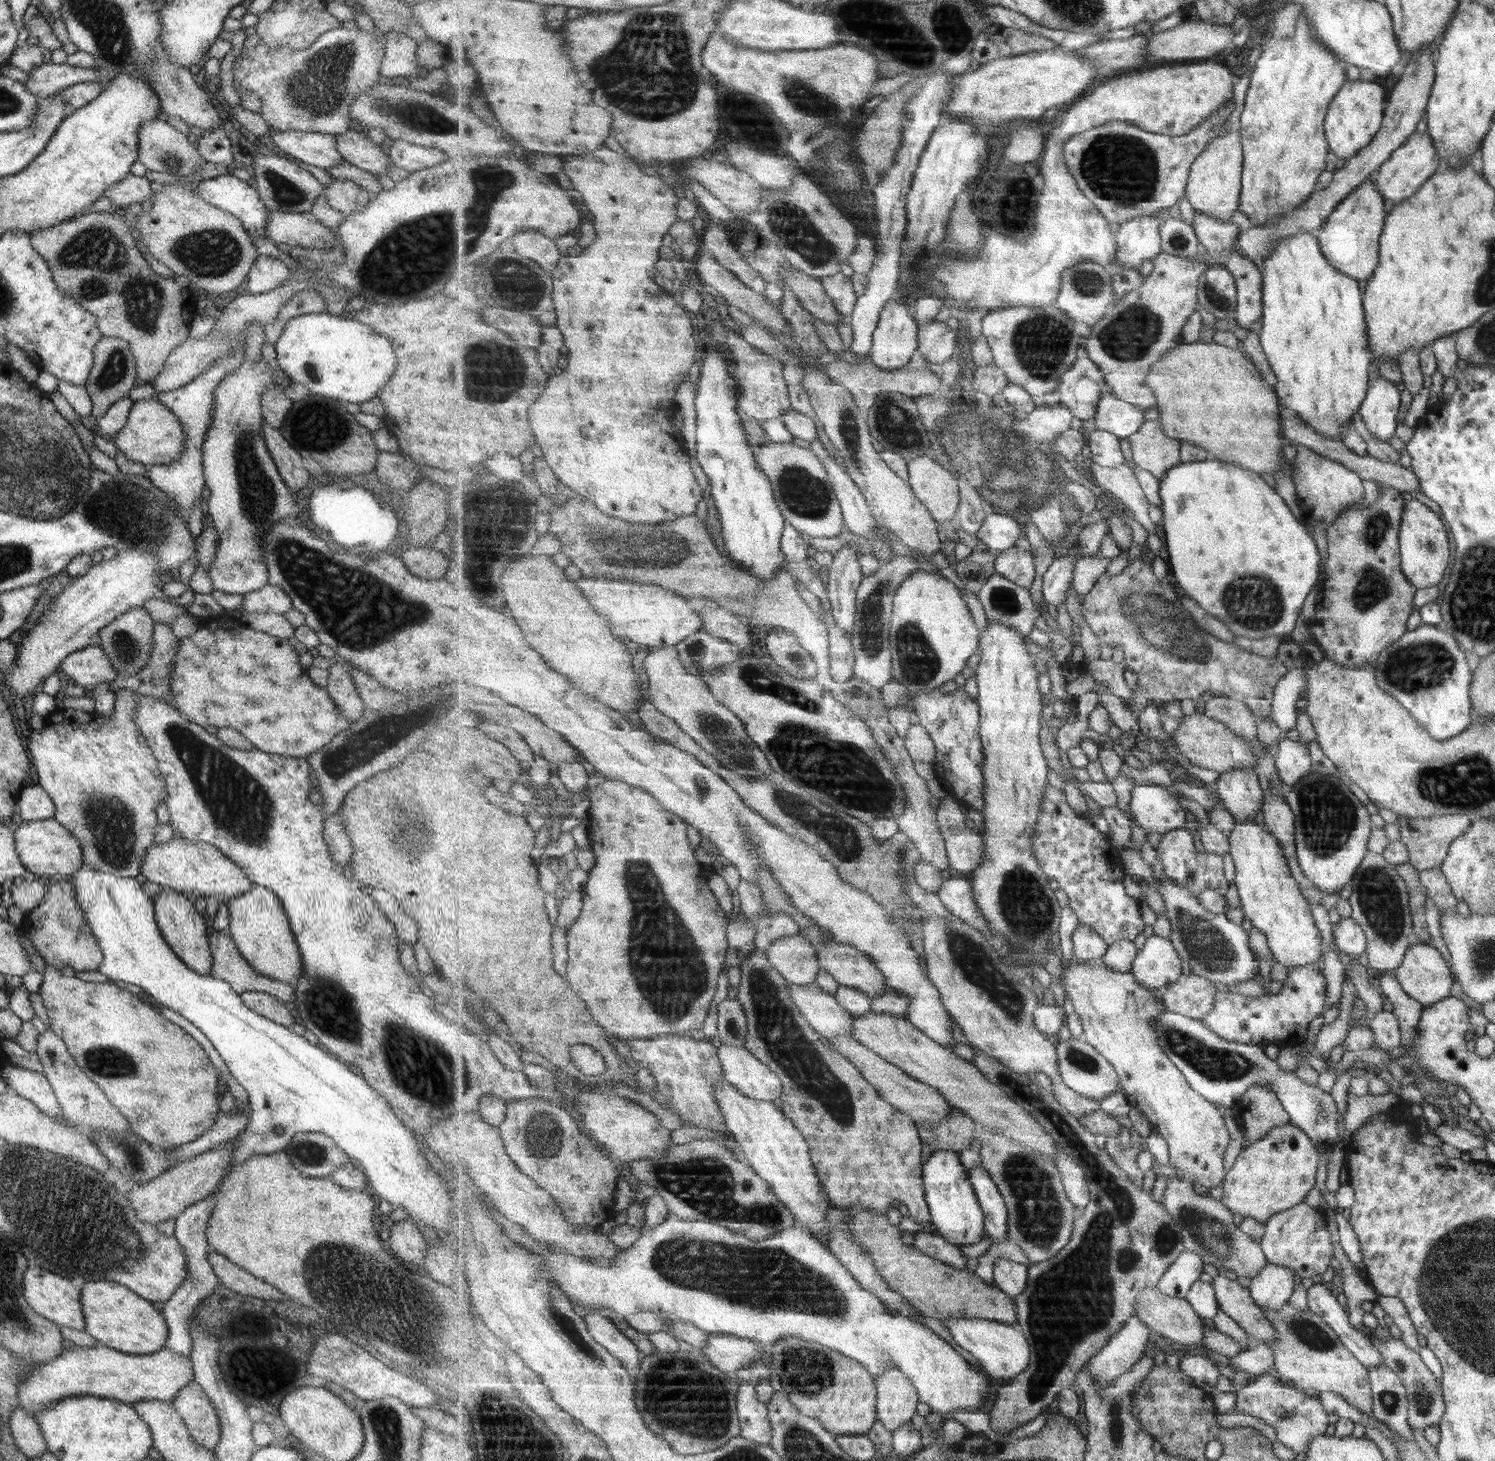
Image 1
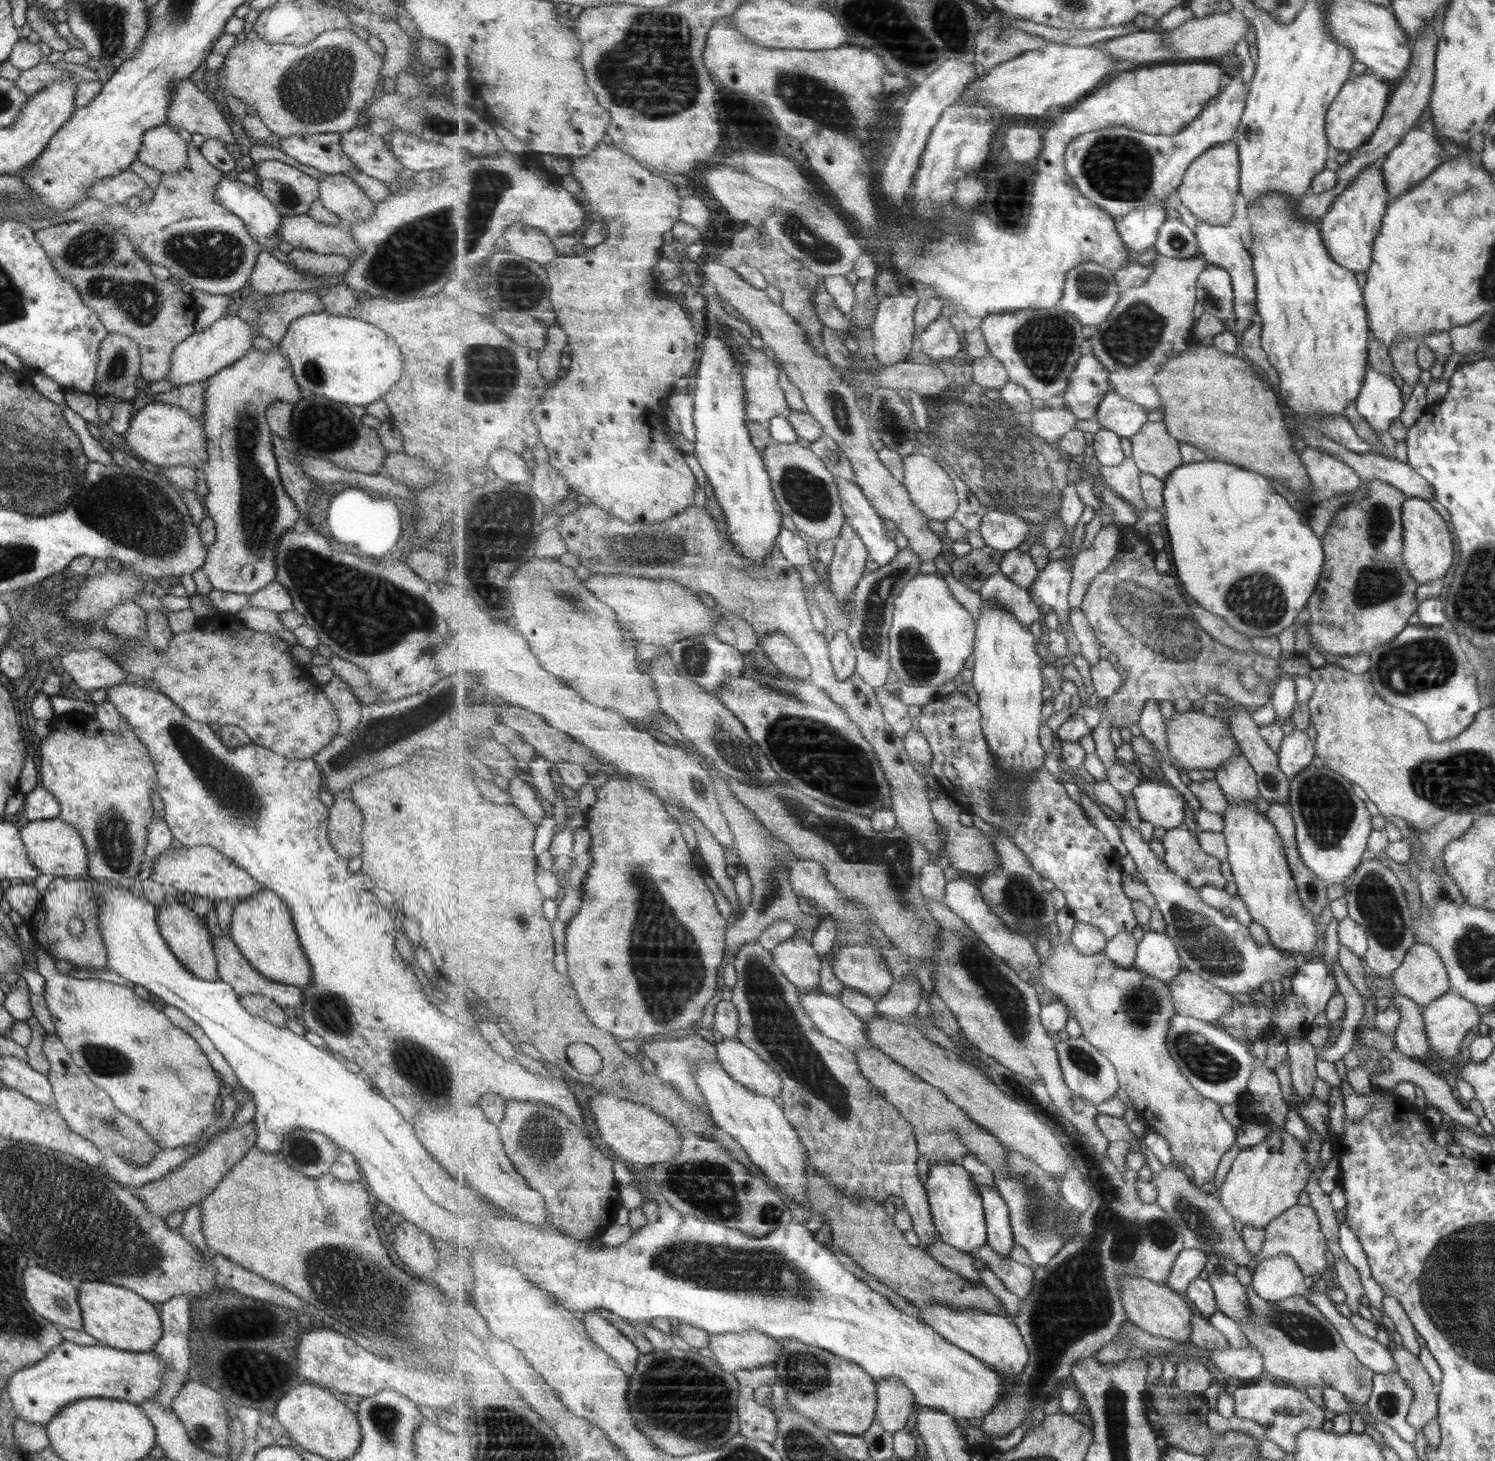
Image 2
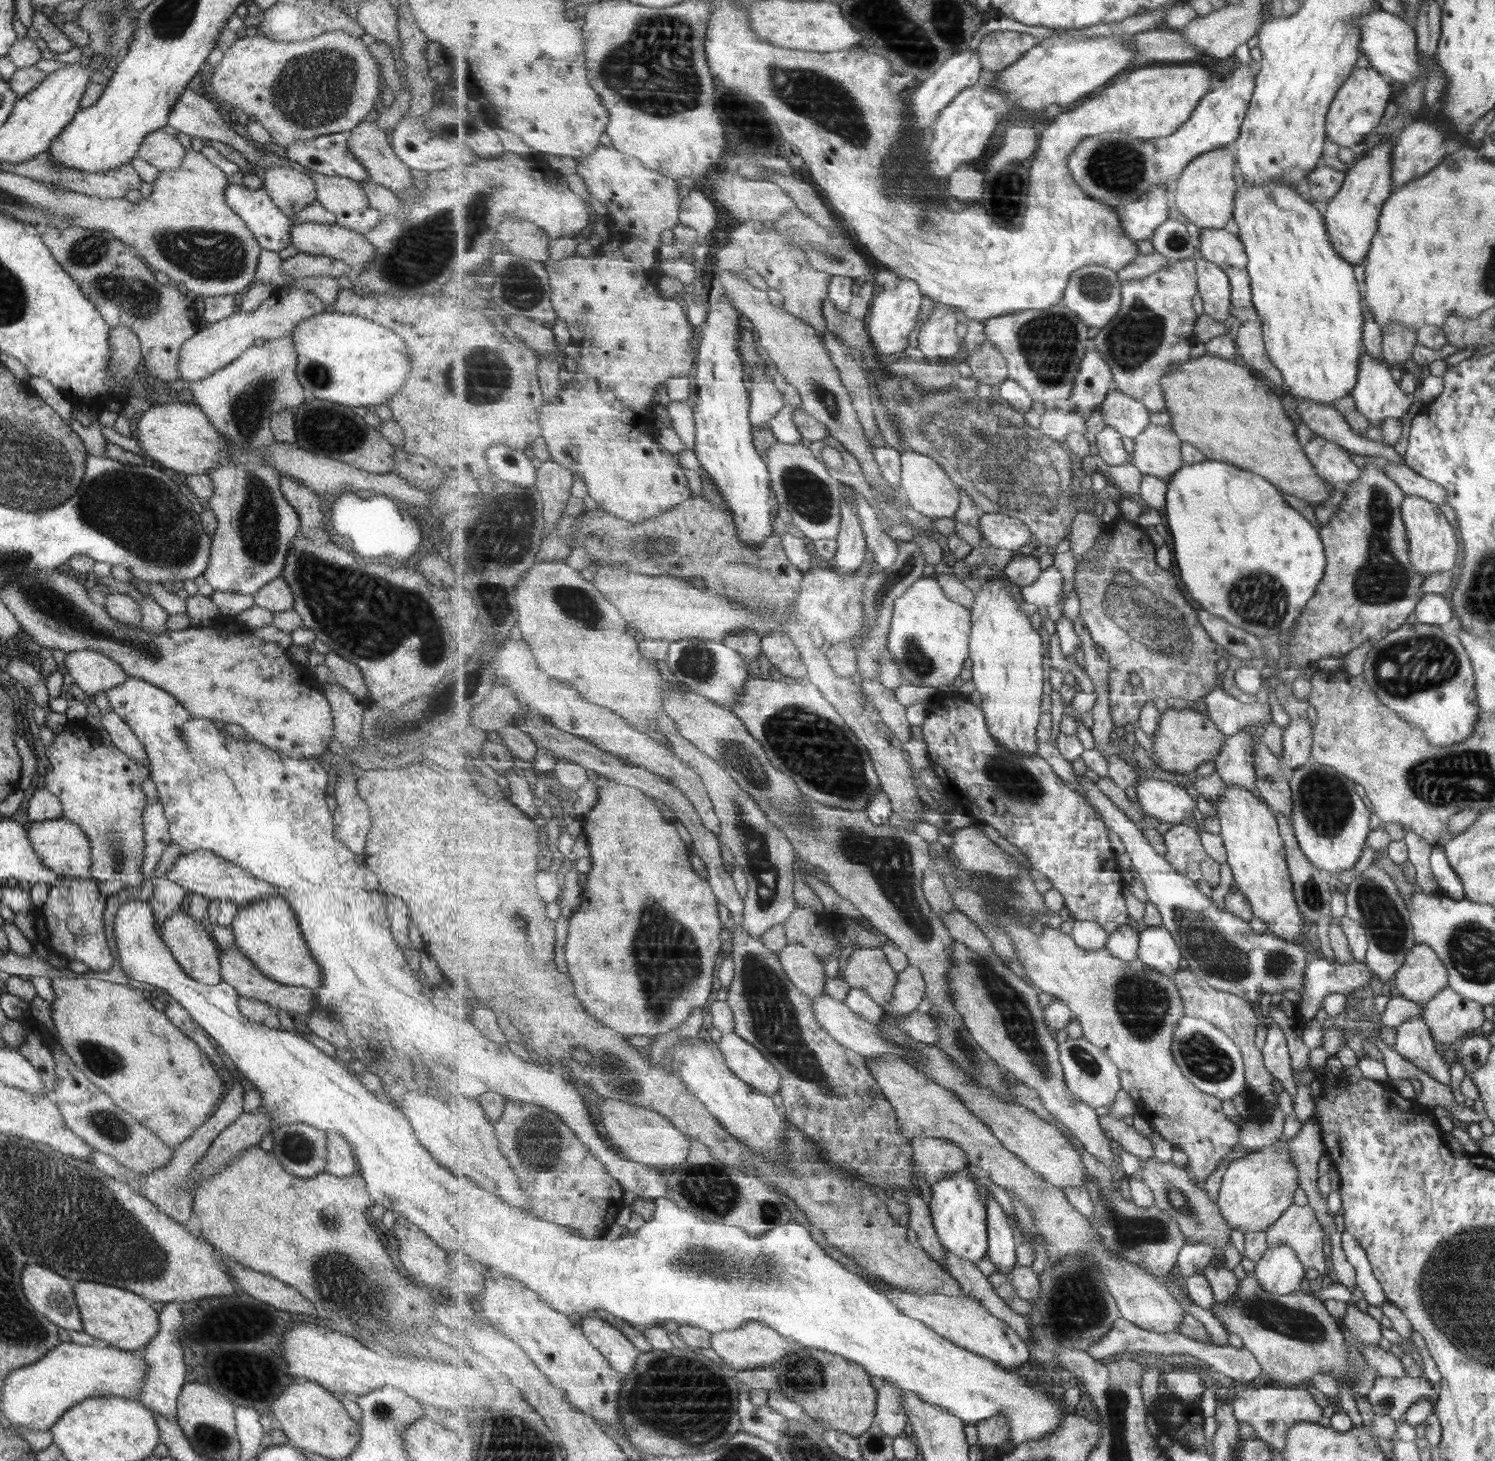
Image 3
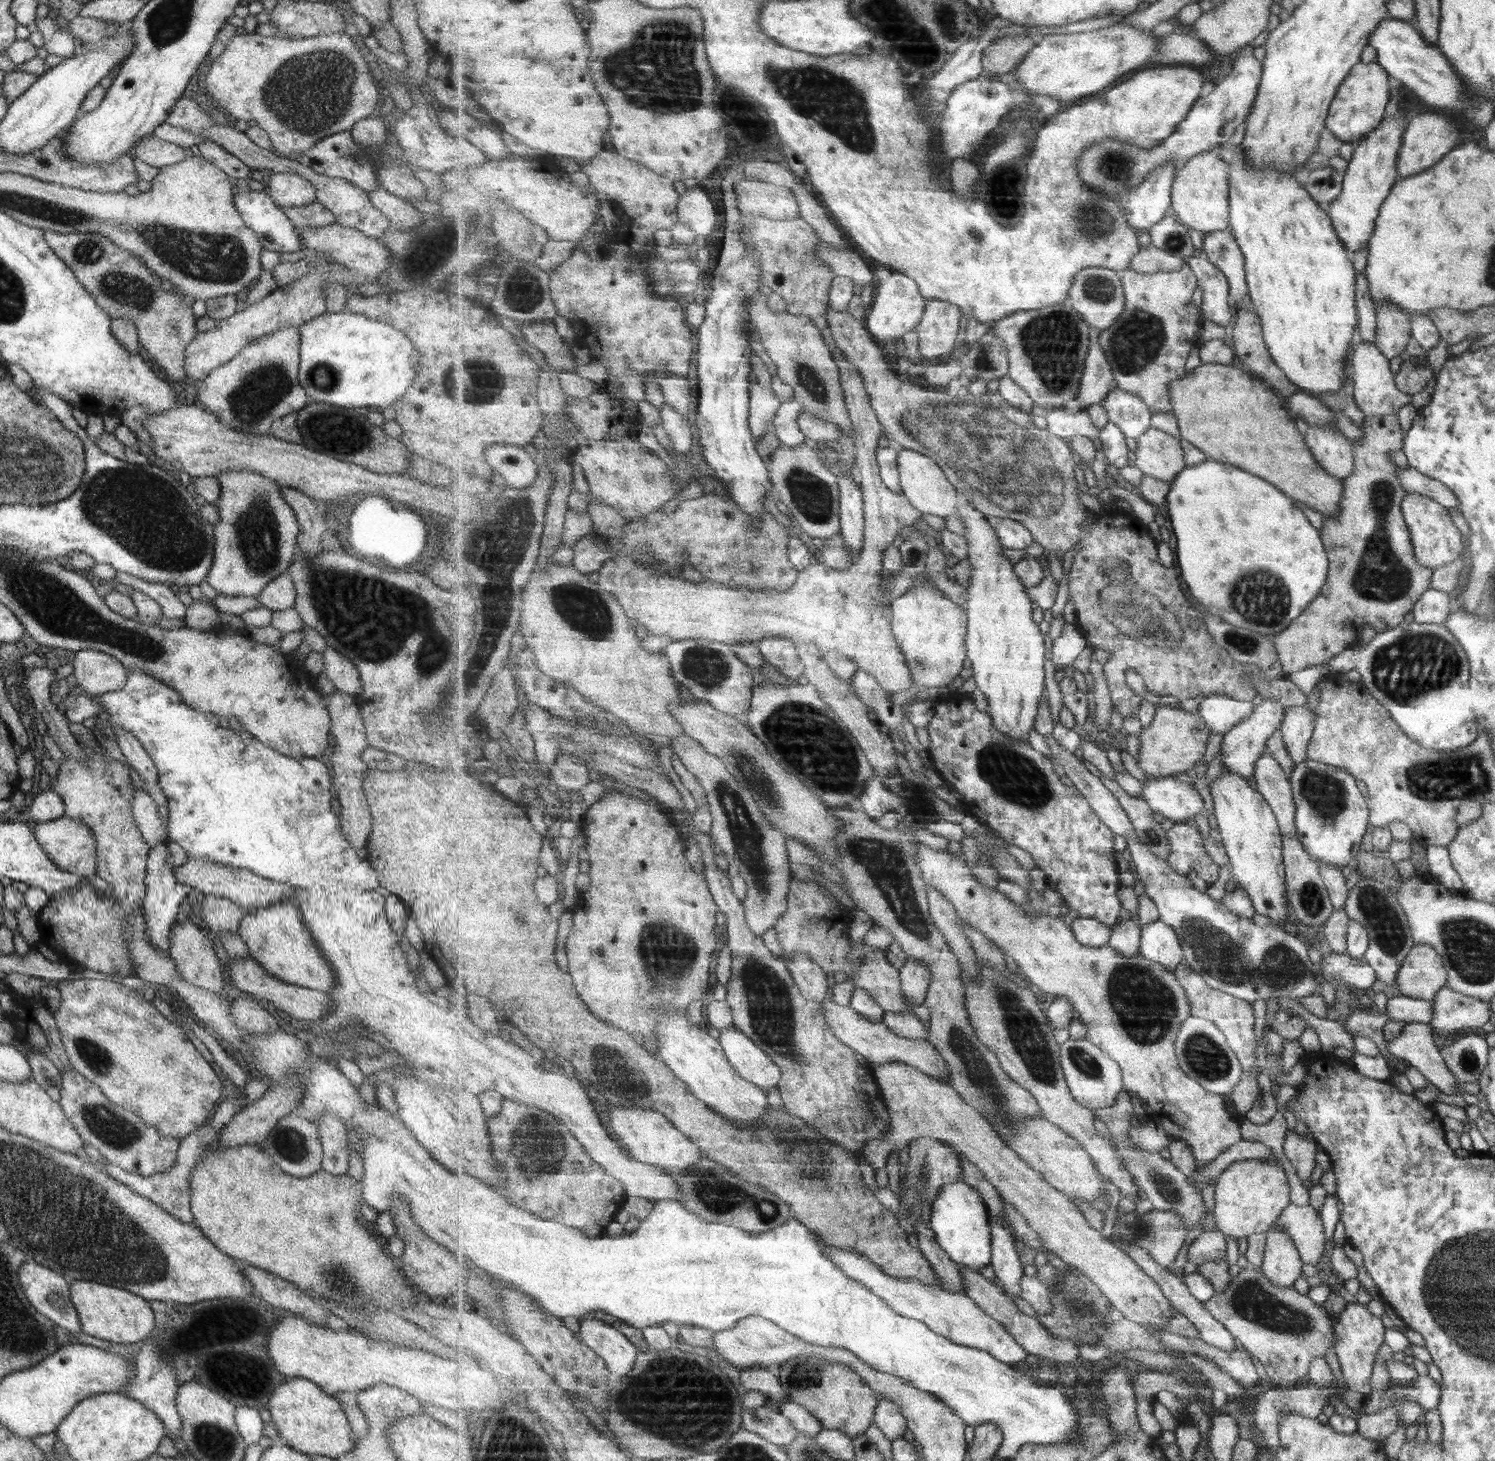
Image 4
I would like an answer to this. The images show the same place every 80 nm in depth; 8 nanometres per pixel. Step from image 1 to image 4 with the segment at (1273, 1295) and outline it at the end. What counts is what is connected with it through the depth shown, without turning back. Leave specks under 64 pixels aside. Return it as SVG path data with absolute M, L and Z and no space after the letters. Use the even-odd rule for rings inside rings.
M1278 1228L1270 1229L1265 1233L1264 1251L1259 1266L1261 1274L1273 1286L1293 1286L1293 1282L1301 1274L1301 1264L1298 1252L1292 1238Z

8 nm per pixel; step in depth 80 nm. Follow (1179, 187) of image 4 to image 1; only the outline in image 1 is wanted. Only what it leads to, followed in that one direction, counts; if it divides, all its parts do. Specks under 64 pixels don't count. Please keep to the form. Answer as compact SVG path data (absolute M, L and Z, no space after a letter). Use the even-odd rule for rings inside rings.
M1237 128L1209 142L1193 163L1186 188L1185 197L1195 211L1222 221L1231 221L1233 214L1240 208L1244 158L1244 144Z

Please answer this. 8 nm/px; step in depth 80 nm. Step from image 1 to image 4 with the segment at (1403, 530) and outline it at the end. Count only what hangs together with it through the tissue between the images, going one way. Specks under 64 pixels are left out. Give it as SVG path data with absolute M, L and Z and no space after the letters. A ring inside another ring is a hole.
M1407 492L1401 500L1400 511L1410 534L1415 560L1421 566L1429 569L1439 568L1459 557L1463 550L1462 535L1451 523L1445 507L1416 492Z

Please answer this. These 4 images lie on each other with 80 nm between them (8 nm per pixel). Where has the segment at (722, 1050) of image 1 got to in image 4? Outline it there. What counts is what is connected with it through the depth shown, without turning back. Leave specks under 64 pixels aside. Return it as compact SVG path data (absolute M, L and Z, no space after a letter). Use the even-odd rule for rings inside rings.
M733 1027L721 1031L719 1039L733 1068L743 1078L765 1091L780 1084L783 1077L780 1066L747 1034Z

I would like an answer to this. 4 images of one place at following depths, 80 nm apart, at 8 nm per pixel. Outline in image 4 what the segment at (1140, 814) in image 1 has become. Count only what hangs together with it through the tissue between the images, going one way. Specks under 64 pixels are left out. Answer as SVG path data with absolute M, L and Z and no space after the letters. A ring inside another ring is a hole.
M1174 775L1161 779L1149 779L1147 782L1143 782L1140 796L1150 804L1154 812L1162 814L1174 824L1184 822L1190 816L1204 814L1205 810L1205 802L1203 802L1201 794L1194 787L1182 782Z

